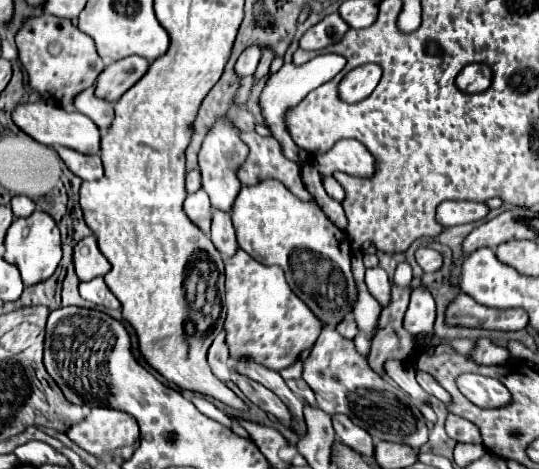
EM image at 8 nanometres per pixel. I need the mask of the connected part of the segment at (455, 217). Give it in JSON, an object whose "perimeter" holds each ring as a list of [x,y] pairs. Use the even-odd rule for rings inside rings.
{"perimeter":[[[446,200],[436,210],[436,222],[442,226],[456,226],[478,222],[488,214],[488,206],[472,200]]]}

